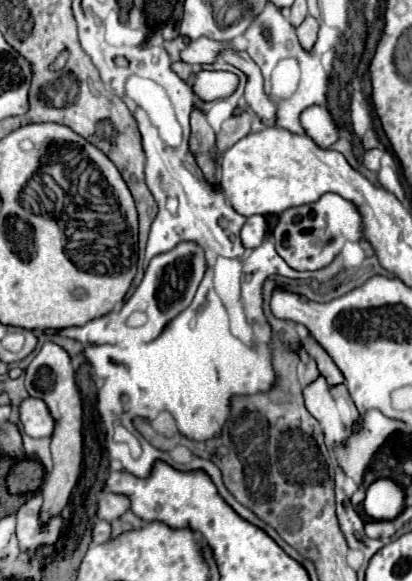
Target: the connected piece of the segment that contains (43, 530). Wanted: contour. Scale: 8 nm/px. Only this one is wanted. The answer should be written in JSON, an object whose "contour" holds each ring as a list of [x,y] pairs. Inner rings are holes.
{"contour":[[[36,492],[26,504],[18,510],[18,526],[16,536],[20,548],[36,548],[42,544],[56,544],[62,536],[62,524],[64,518],[60,514],[48,518],[46,524],[40,524],[40,512],[42,512],[42,492]]]}

